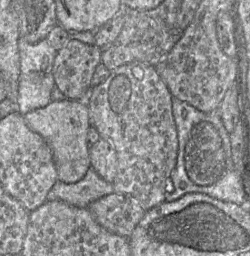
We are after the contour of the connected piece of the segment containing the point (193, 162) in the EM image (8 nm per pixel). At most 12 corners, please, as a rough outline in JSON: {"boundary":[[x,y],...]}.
{"boundary":[[200,122],[184,161],[193,183],[212,185],[232,165],[230,138]]}

